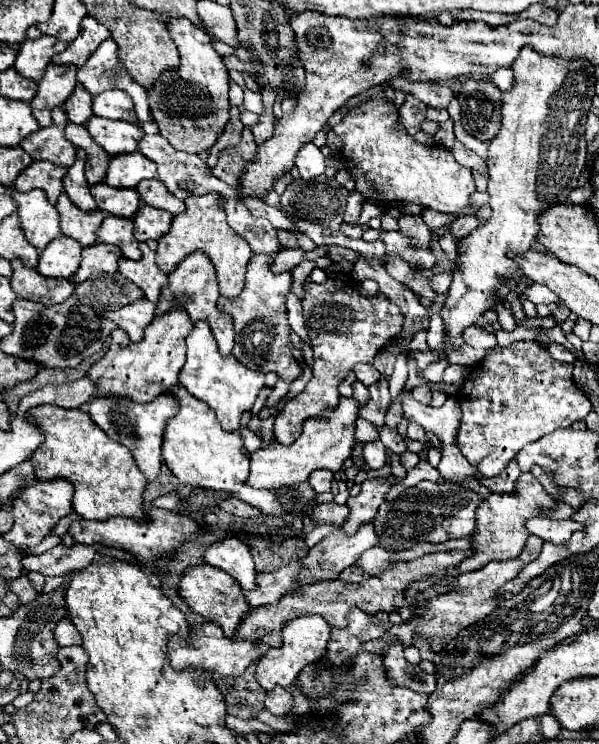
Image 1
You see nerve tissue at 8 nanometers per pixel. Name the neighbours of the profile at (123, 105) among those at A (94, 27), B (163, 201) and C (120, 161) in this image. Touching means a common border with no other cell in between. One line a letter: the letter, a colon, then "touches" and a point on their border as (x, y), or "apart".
A: apart
B: apart
C: apart

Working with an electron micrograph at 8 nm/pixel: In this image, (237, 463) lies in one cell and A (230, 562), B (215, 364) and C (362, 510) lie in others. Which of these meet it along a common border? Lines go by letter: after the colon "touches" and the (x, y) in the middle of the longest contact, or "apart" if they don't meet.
A: apart
B: touches (209, 407)
C: apart

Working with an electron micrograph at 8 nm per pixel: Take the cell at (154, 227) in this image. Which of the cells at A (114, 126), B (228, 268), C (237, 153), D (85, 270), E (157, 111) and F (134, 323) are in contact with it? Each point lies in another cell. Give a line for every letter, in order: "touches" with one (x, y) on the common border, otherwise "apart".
A: apart
B: touches (167, 230)
C: apart
D: apart
E: apart
F: apart

